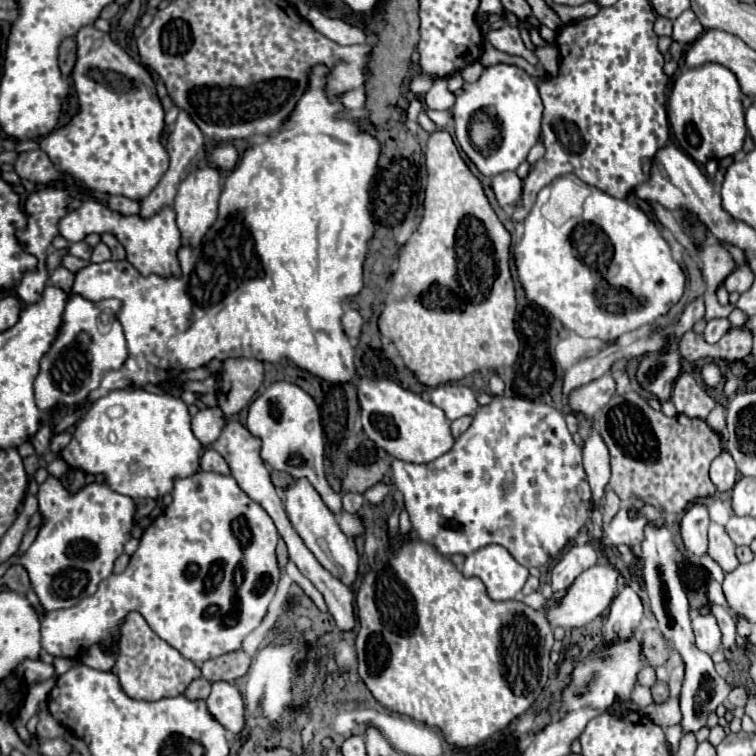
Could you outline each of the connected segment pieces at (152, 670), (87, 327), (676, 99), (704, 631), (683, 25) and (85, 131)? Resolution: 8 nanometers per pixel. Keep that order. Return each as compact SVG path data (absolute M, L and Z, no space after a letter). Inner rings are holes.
M129 614L125 624L121 626L119 652L113 672L121 678L123 690L137 700L159 700L165 696L183 694L191 680L201 678L201 668L193 662L185 660L177 650L173 650L167 642L163 642L141 618L141 614Z
M71 296L63 314L63 326L59 330L59 336L41 360L41 372L35 380L35 400L41 410L51 410L57 402L83 402L87 394L99 386L105 372L123 366L127 358L127 346L121 324L113 320L109 326L103 326L99 320L99 314L103 310L115 314L119 310L119 304L119 300L94 303L82 296ZM61 388L69 388L69 392L63 392Z
M707 62L679 74L673 80L667 106L669 124L681 150L701 164L741 152L748 134L741 96L743 92L735 74L715 62Z
M695 614L693 632L695 632L695 642L699 650L713 654L721 646L721 630L713 614Z
M685 10L673 24L673 40L677 40L679 44L691 44L693 40L699 38L701 32L703 26L693 10Z
M85 26L75 36L77 62L73 82L81 112L63 128L45 136L39 146L55 166L101 194L145 198L169 166L161 144L163 108L147 68L119 48L107 32Z

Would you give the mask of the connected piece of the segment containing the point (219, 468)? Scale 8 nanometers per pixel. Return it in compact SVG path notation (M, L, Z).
M205 450L203 452L203 456L201 456L201 470L211 470L211 472L217 472L217 474L229 474L227 462L215 450Z

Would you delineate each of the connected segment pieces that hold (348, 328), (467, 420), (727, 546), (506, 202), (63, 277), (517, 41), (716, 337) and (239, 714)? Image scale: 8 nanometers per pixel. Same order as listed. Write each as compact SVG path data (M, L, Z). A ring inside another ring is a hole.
M347 310L343 316L343 330L349 336L349 340L357 340L361 336L361 328L363 328L363 318L357 310Z
M463 416L463 418L459 418L459 420L453 420L451 422L451 432L453 432L453 438L459 438L467 428L469 428L469 424L471 424L471 416Z
M711 522L709 526L709 550L707 552L723 568L723 572L733 572L739 566L733 540L727 536L725 528L715 522Z
M501 172L501 174L493 176L493 184L491 186L493 186L495 198L497 198L501 208L513 206L521 198L523 182L515 172Z
M59 266L53 274L51 274L51 280L49 280L49 284L51 286L59 286L59 288L63 288L63 290L71 290L71 286L73 286L73 272L69 272L67 268L63 268L63 266Z
M503 26L499 30L491 30L487 34L487 40L501 52L507 52L507 54L515 54L515 56L523 56L527 62L531 64L539 64L539 58L535 56L533 50L529 50L525 44L523 44L523 38L519 34L519 30L515 26Z
M715 318L715 320L709 320L707 326L705 326L705 332L703 332L703 338L707 344L717 344L721 340L721 336L731 328L729 320L727 318Z
M213 682L213 690L207 698L209 712L229 732L237 734L243 728L243 700L233 682Z

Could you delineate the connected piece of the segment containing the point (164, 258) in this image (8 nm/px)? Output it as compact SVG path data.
M85 200L77 210L69 212L61 222L59 222L59 234L67 238L69 242L81 242L85 240L87 234L103 234L109 232L113 234L125 248L127 260L145 276L145 274L161 274L161 276L177 276L181 274L177 266L177 248L181 246L181 230L177 228L175 222L175 212L171 206L161 208L155 216L151 218L141 218L139 214L135 216L125 216L119 212L113 212L107 204L99 200Z

